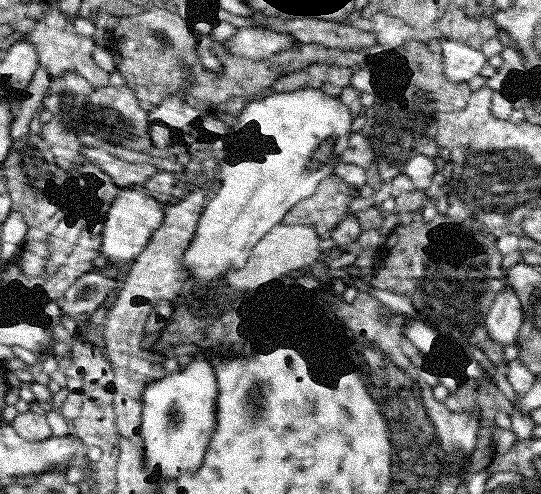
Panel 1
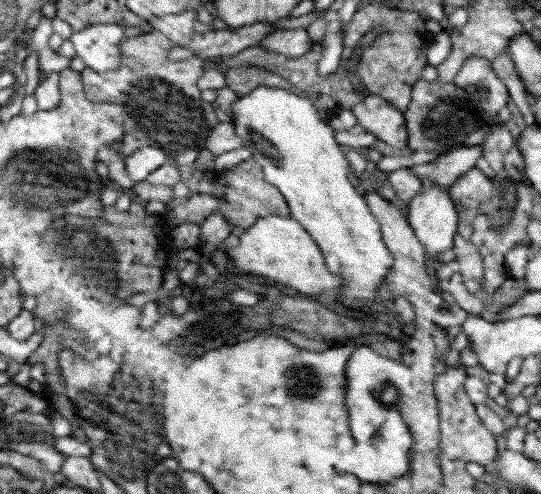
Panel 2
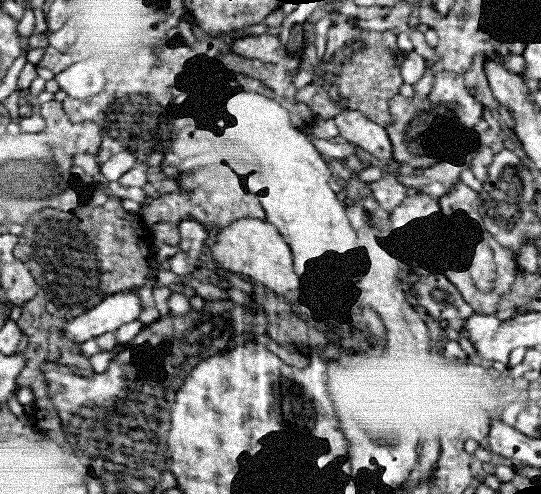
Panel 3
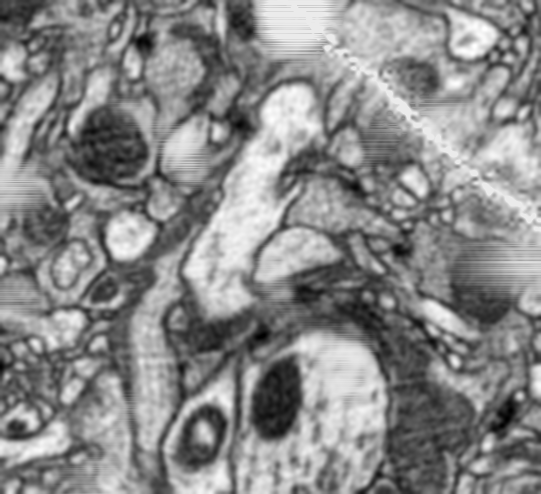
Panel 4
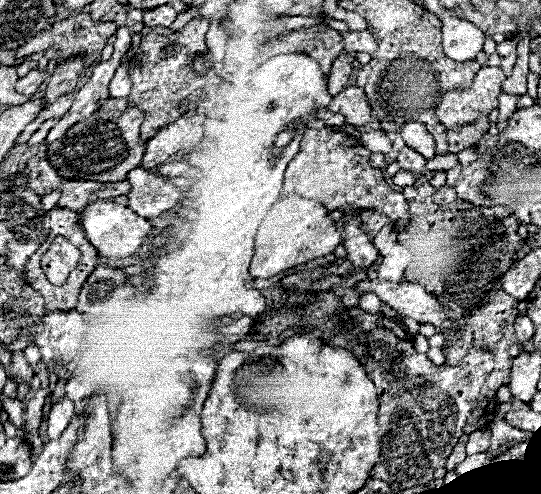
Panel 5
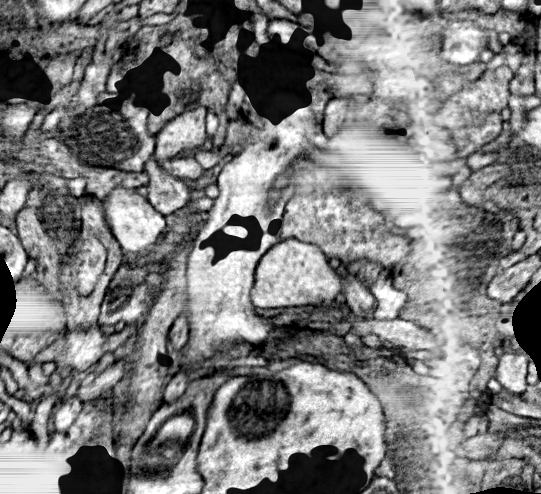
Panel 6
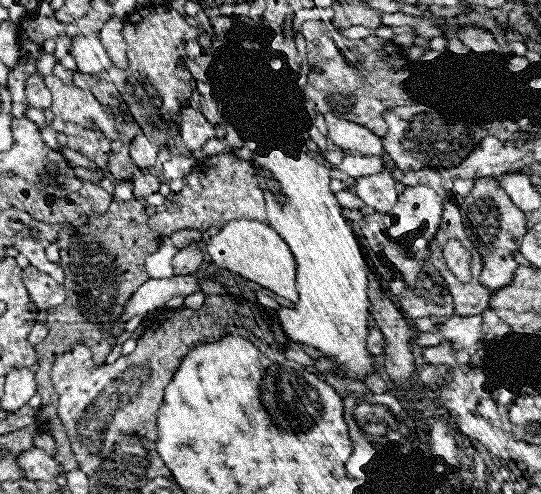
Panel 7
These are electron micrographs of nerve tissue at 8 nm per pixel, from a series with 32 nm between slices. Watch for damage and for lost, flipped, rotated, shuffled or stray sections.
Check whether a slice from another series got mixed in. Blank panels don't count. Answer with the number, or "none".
none

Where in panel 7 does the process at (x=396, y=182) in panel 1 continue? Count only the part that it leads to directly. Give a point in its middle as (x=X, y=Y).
(x=147, y=184)

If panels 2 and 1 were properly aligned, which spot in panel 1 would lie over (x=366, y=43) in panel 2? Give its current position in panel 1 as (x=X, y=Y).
(x=168, y=47)

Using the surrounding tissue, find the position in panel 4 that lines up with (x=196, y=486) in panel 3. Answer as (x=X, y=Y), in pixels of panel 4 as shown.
(x=363, y=475)

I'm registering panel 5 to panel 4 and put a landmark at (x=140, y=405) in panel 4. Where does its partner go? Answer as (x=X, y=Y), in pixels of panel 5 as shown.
(x=120, y=417)

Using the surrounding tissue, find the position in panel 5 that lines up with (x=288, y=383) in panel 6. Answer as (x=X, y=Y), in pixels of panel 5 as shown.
(x=285, y=361)

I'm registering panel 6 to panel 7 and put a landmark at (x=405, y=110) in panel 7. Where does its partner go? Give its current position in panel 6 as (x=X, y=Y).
(x=127, y=108)

